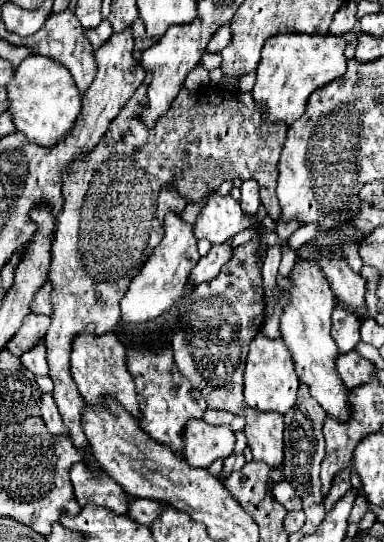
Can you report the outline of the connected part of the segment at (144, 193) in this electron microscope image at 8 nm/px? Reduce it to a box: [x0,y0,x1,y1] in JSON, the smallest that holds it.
[46,86,288,476]

